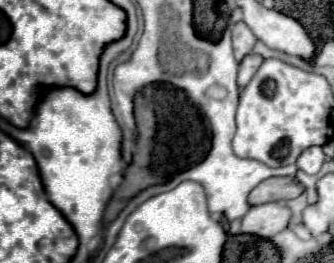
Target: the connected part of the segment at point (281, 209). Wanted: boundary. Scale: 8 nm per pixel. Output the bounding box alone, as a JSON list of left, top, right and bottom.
[242,203,292,239]

